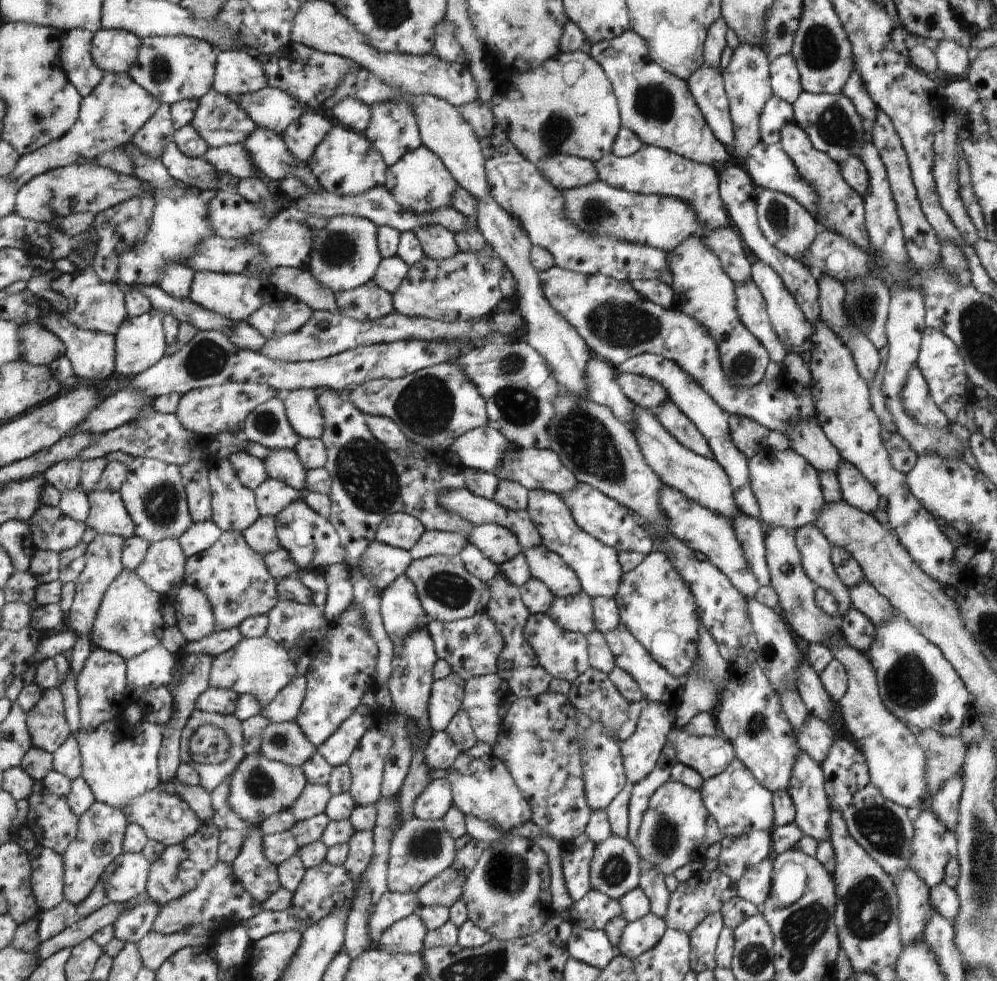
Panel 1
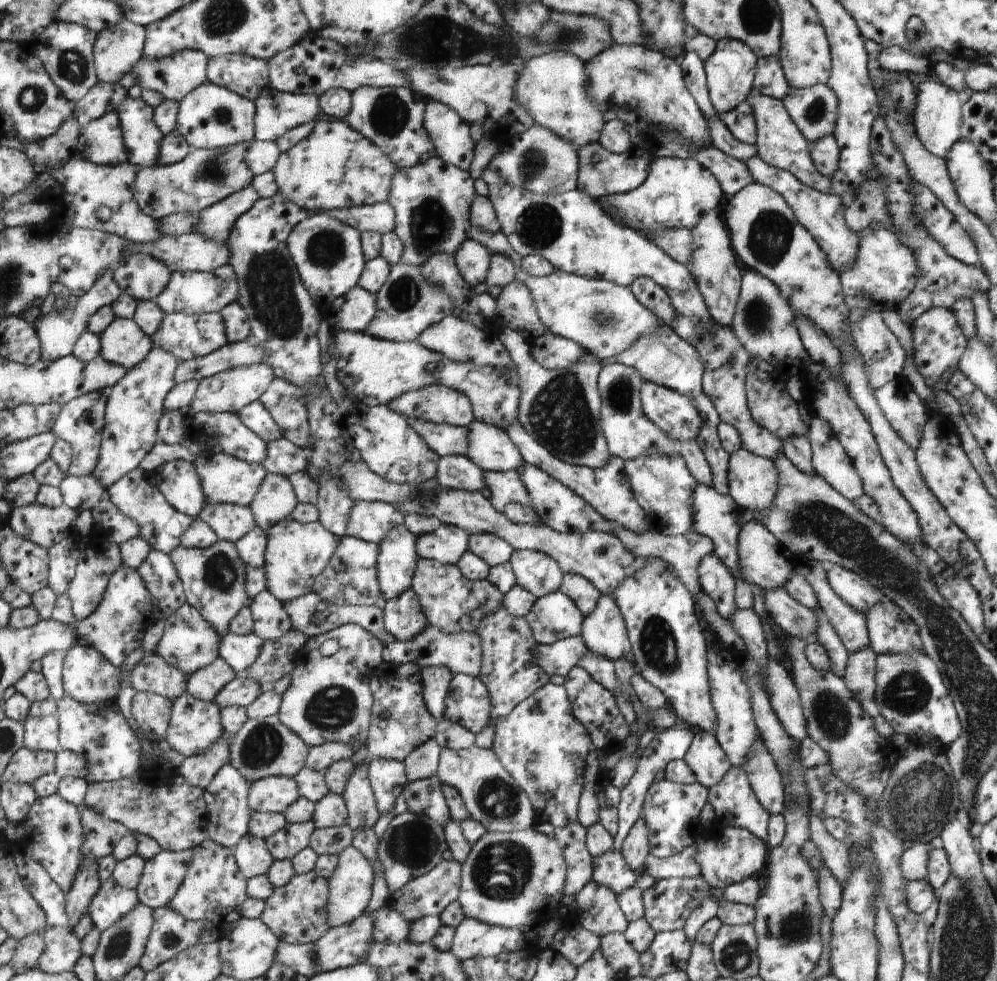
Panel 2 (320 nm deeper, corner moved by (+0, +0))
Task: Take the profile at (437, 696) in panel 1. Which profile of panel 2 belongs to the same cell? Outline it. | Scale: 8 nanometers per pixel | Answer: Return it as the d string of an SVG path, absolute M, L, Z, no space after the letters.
M432 665L421 669L418 676L423 684L426 708L437 721L444 718L445 700L453 675L448 667Z

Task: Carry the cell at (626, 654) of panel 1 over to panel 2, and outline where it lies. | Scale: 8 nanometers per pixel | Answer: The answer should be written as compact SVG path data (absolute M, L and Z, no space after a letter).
M612 595L602 596L596 609L585 617L580 636L594 655L612 662L625 658L634 664L628 626Z

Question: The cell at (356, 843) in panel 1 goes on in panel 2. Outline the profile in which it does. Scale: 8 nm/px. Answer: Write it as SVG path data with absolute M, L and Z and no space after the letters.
M354 845L347 846L339 854L338 862L329 882L328 922L330 928L350 924L366 913L375 874L366 857Z

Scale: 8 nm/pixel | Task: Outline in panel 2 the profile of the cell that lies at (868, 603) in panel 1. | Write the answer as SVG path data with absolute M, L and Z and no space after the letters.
M883 599L865 615L869 647L877 654L922 652L923 642L915 622L892 601Z

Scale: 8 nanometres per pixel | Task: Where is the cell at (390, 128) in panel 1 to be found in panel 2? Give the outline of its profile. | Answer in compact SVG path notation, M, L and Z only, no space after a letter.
M359 86L352 94L352 108L345 121L377 144L397 165L412 168L436 156L435 146L424 125L427 98L406 87Z

